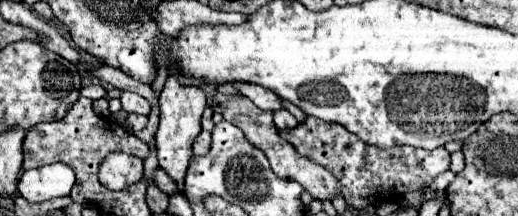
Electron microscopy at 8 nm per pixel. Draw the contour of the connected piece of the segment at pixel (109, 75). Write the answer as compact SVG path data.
M108 65L92 67L90 77L102 79L102 81L106 81L106 83L110 83L110 85L118 87L118 89L124 89L124 91L134 91L134 93L138 93L138 95L146 97L152 105L156 105L156 95L154 95L154 91L150 89L150 85L146 85L146 83L140 83L140 81L132 79L132 77L128 77L126 73L122 73L122 71L118 71L118 69L114 69L114 67L108 67Z

